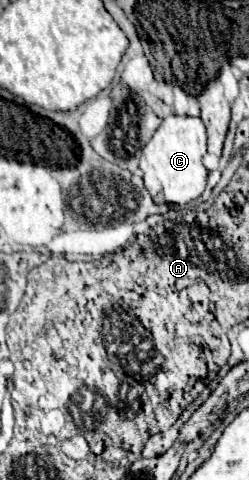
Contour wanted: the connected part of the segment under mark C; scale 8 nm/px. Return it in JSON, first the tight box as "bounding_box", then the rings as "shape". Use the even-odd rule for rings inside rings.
{"bounding_box":[140,115,208,205],"shape":[[[170,115],[162,121],[150,143],[144,147],[140,157],[140,169],[144,171],[144,185],[152,195],[154,203],[174,203],[174,205],[188,205],[190,201],[198,199],[206,189],[208,171],[202,165],[202,157],[206,155],[206,127],[198,117],[180,117]]]}

